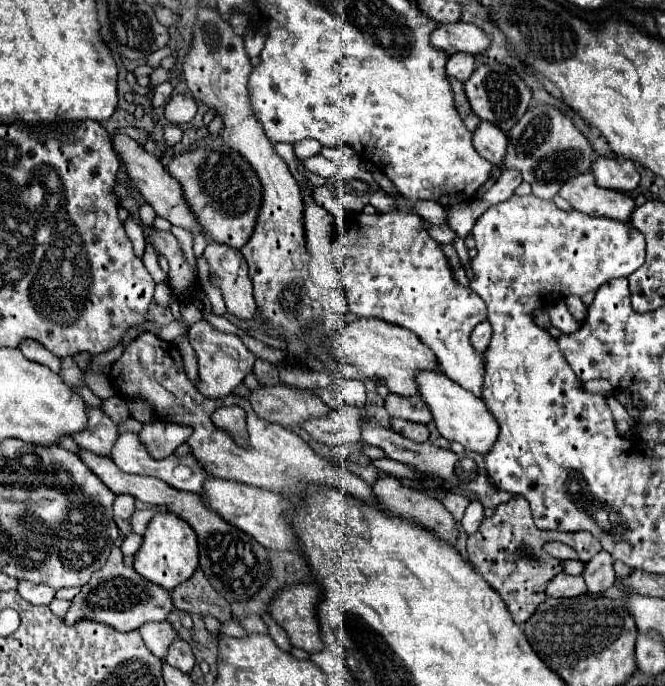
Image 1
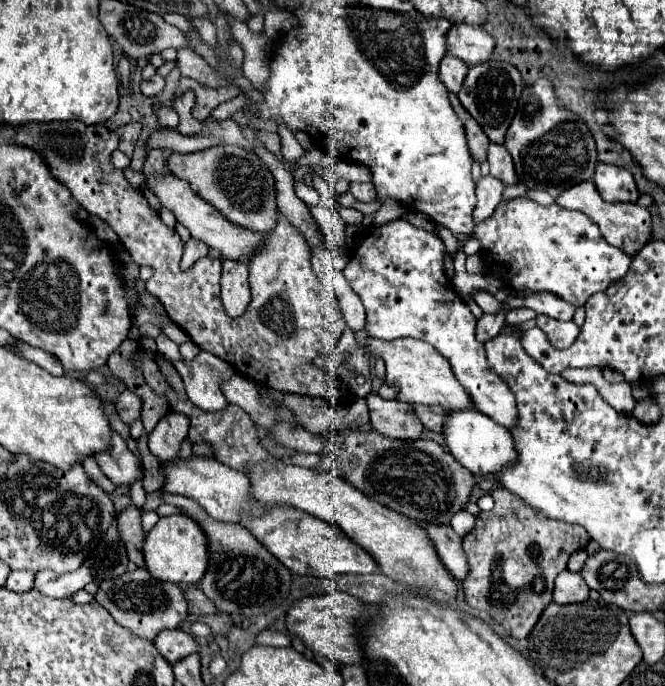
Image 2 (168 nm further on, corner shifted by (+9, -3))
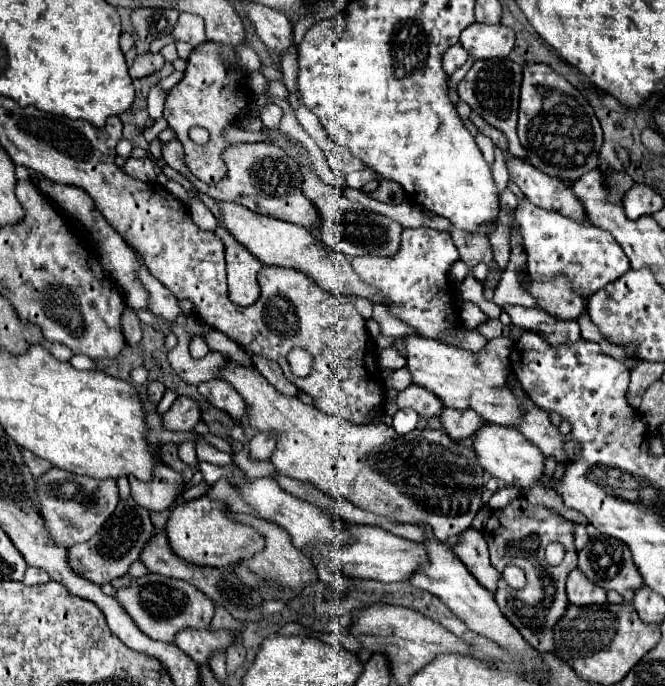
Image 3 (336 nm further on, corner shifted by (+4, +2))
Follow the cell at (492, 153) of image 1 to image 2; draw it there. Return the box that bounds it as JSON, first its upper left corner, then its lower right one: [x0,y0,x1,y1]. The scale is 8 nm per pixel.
[488,143,518,185]

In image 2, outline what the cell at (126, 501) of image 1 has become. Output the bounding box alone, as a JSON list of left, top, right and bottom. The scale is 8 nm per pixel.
[120,507,144,569]

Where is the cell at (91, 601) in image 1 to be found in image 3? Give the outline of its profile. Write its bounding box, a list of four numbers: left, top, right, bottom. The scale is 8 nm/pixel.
[113,574,215,644]

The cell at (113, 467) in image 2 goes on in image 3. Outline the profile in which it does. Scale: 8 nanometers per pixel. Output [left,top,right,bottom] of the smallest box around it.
[129,460,183,510]

